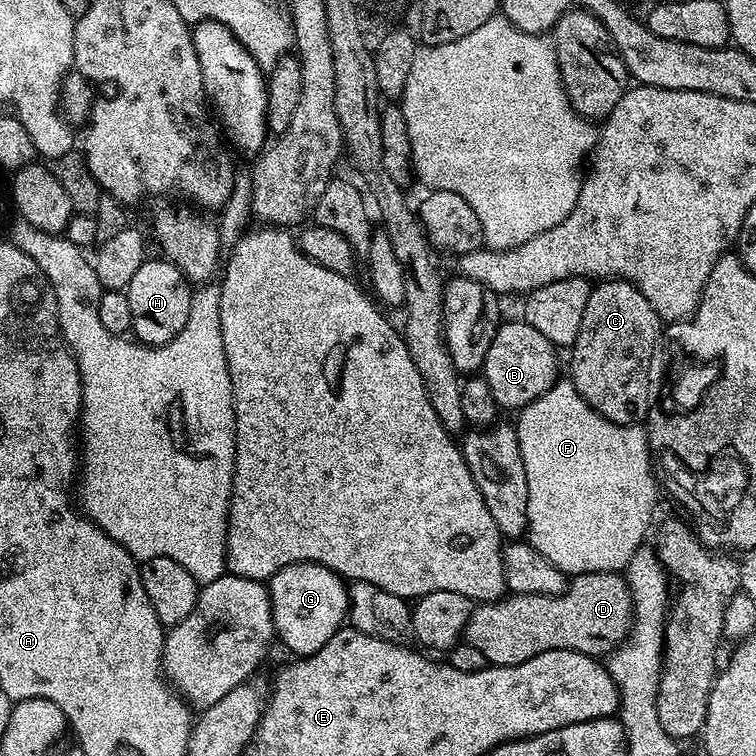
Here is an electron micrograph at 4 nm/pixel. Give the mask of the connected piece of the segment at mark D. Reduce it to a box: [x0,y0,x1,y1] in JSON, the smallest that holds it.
[463,572,634,666]

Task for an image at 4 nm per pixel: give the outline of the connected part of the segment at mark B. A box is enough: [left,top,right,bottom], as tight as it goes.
[482,318,561,410]

